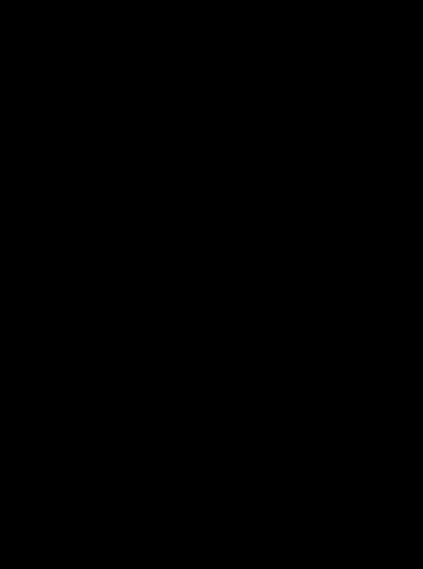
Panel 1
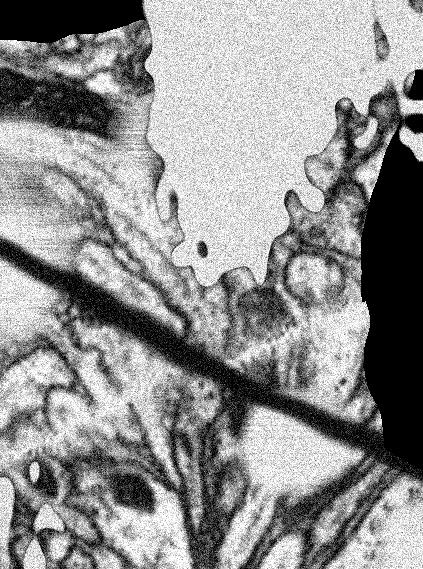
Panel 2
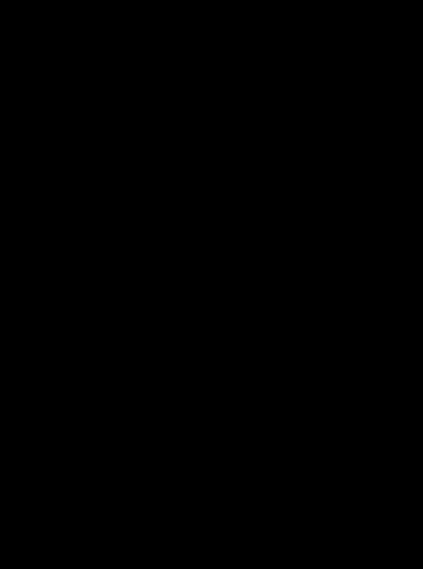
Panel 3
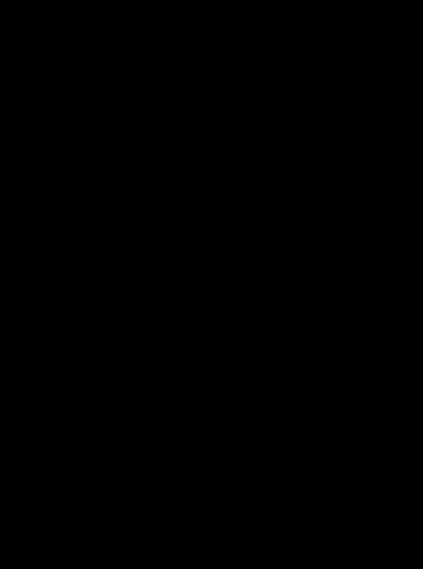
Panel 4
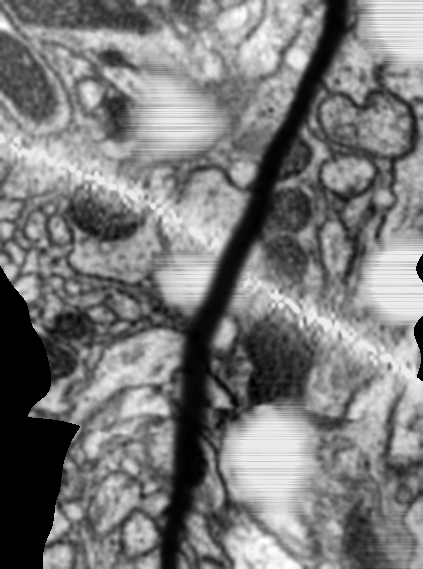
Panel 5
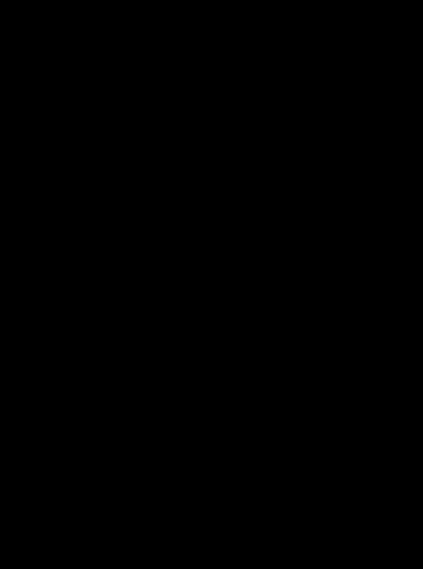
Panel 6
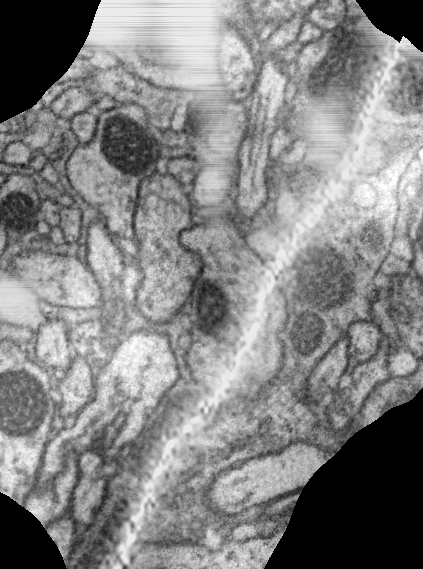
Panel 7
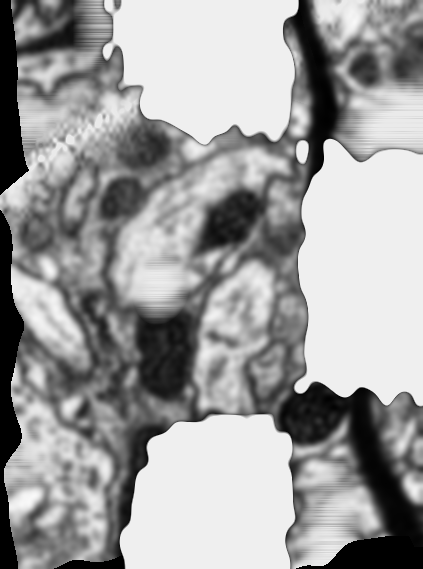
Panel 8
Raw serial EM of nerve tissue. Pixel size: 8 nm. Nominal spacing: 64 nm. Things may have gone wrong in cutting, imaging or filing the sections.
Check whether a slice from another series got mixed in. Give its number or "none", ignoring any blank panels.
none

